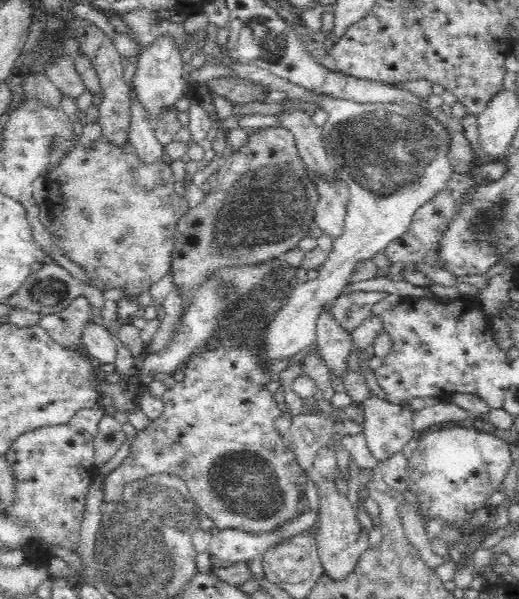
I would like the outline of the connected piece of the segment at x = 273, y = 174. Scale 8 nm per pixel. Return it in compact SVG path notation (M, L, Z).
M278 126L264 128L261 133L251 133L247 149L227 155L224 165L209 181L209 190L204 193L202 203L188 211L179 219L176 243L172 254L169 273L173 288L180 299L180 311L176 324L183 319L184 313L195 304L196 296L205 284L208 284L220 269L246 267L262 262L271 267L292 267L282 259L283 253L306 235L313 223L313 207L317 193L310 183L306 169L303 167L294 136L287 129Z

